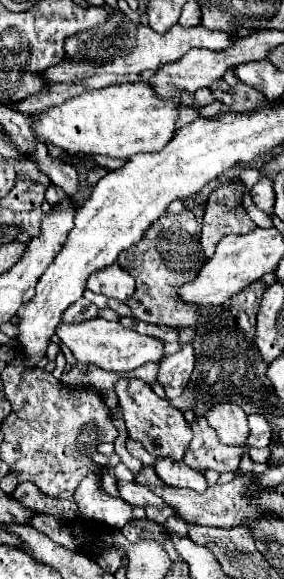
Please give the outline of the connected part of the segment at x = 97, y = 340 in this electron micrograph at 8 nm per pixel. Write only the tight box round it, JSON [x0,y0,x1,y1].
[55,318,163,388]

